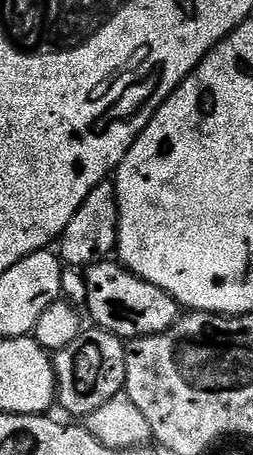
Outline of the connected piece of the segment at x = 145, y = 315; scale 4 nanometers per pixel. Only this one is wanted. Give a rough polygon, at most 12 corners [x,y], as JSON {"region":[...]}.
{"region":[[117,259],[84,270],[84,308],[122,339],[167,331],[179,306]]}

